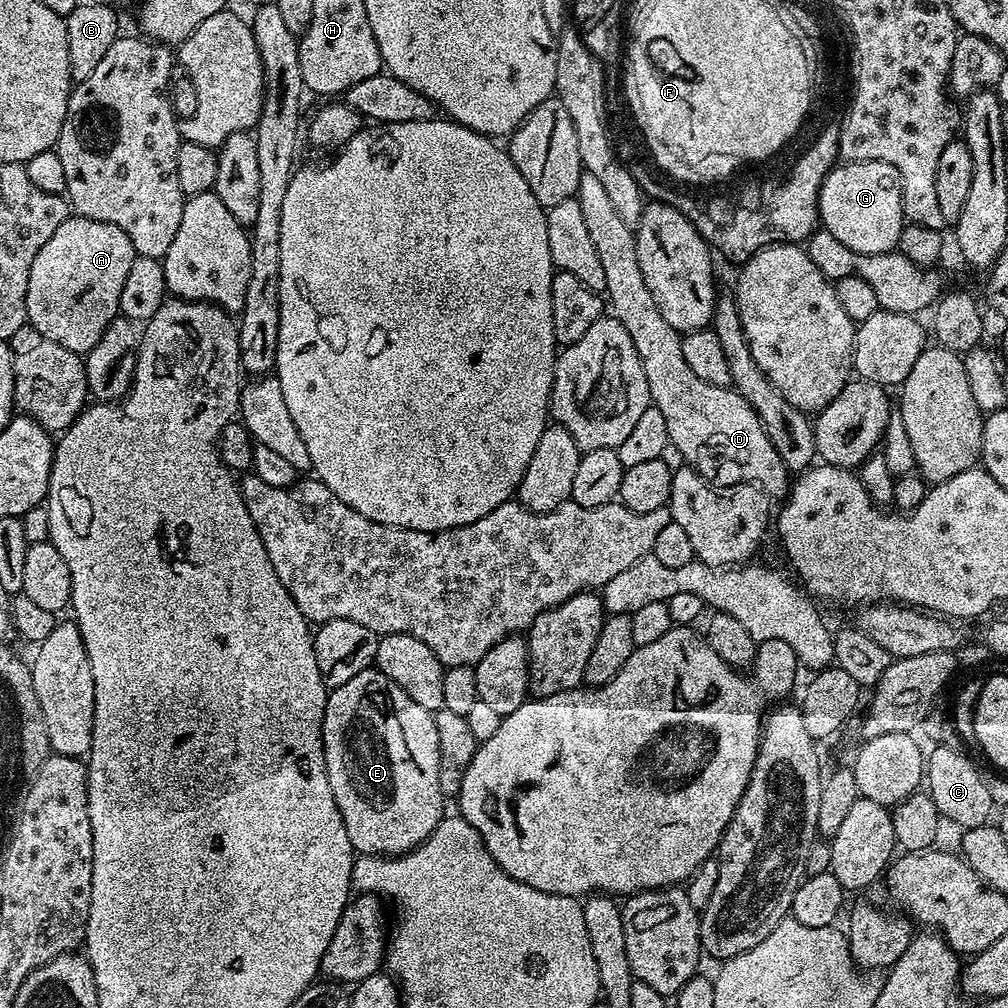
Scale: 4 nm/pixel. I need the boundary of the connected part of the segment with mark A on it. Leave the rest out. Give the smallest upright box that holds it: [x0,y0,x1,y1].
[26,215,136,354]

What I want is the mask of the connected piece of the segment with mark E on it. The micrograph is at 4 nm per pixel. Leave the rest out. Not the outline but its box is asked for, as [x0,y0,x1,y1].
[324,666,446,856]

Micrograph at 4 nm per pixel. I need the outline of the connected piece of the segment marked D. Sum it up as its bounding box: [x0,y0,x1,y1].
[574,172,792,500]

